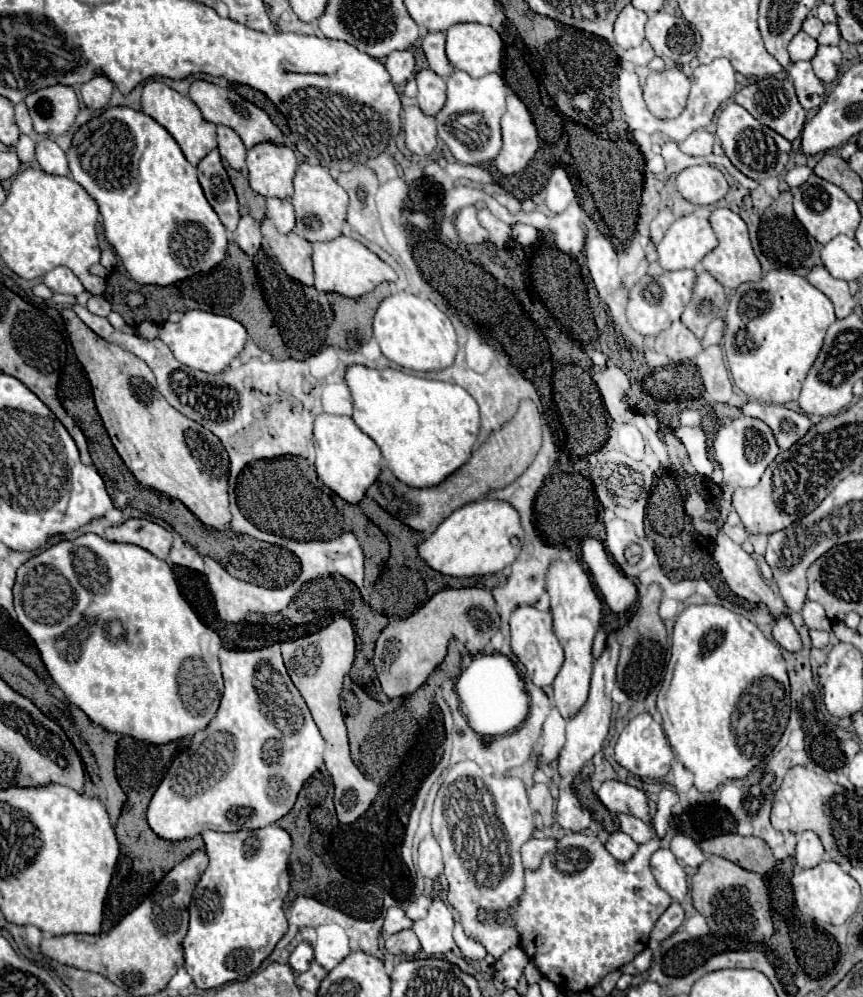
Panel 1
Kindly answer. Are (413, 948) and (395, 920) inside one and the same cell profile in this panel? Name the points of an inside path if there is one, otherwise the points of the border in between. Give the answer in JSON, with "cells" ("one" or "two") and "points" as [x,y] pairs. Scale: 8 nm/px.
{"cells":"two","points":[[385,936],[398,934],[399,932],[401,932],[401,930],[412,929]]}

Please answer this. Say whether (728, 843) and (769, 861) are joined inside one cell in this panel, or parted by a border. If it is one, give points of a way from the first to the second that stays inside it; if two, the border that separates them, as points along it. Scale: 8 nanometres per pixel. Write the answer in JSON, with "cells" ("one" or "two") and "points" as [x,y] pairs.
{"cells":"one","points":[[748,853]]}

